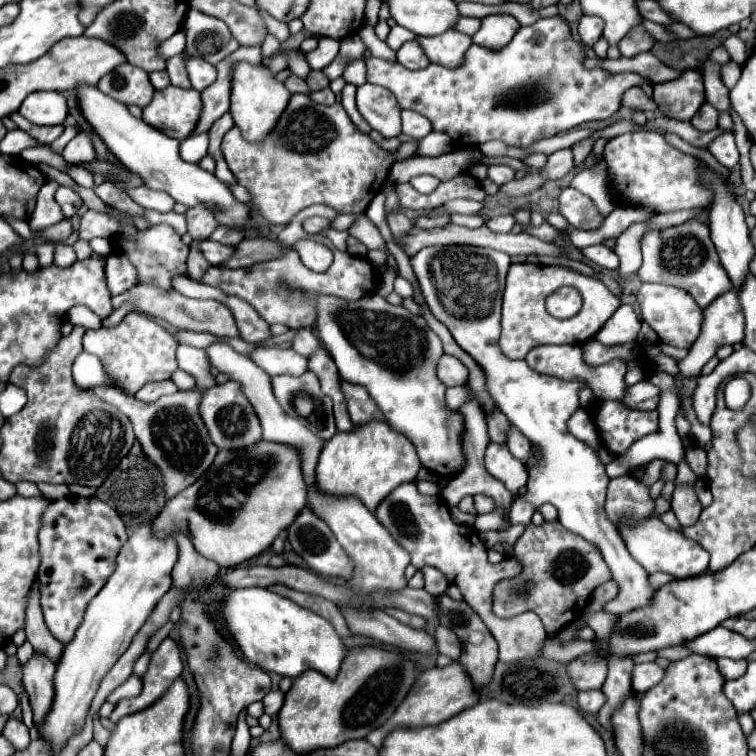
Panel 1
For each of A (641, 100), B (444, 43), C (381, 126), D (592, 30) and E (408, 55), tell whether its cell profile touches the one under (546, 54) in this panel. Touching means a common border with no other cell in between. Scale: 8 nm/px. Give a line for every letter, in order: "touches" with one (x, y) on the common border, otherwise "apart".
A: touches (625, 91)
B: touches (457, 65)
C: touches (388, 91)
D: touches (580, 42)
E: touches (412, 69)

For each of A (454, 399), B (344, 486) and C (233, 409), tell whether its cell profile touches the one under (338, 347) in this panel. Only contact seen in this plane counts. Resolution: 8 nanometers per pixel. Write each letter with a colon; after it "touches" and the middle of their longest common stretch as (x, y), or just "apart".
A: touches (447, 403)
B: touches (407, 440)
C: apart

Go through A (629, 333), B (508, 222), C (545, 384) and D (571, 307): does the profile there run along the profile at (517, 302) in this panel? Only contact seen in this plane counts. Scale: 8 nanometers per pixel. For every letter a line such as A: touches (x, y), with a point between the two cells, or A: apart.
A: touches (605, 322)
B: apart
C: touches (500, 320)
D: touches (555, 291)

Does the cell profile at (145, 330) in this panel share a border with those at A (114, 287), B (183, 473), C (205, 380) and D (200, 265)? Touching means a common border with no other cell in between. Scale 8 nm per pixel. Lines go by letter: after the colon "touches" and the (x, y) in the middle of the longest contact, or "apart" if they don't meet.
A: apart
B: touches (124, 390)
C: touches (176, 356)
D: apart

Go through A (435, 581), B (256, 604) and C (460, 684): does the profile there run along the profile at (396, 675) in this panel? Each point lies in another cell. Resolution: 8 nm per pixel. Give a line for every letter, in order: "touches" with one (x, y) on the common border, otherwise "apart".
A: apart
B: touches (321, 672)
C: touches (395, 709)

